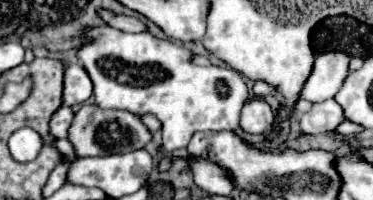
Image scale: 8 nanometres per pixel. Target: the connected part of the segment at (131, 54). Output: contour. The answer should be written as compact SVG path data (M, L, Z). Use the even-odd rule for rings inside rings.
M110 25L84 27L78 37L82 39L76 55L90 75L94 85L94 101L102 109L126 109L136 115L152 113L162 121L164 133L164 149L184 149L196 131L224 131L238 129L240 125L240 109L248 99L248 87L244 77L234 69L222 69L216 65L202 67L194 65L194 53L184 45L172 43L168 39L156 39L150 33L124 33Z

